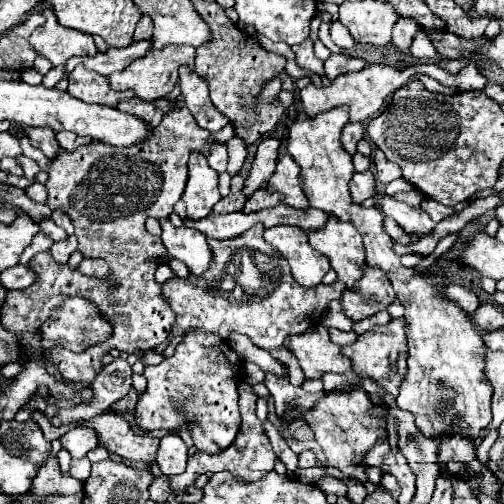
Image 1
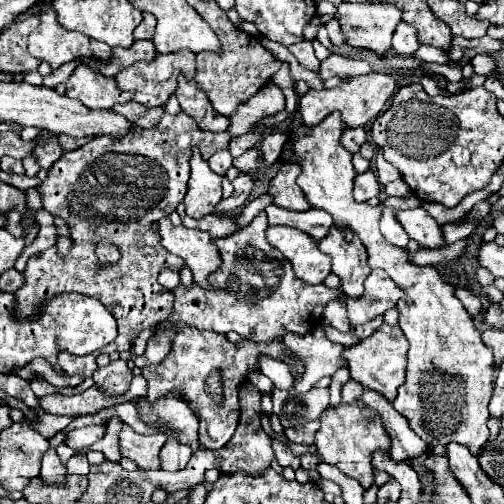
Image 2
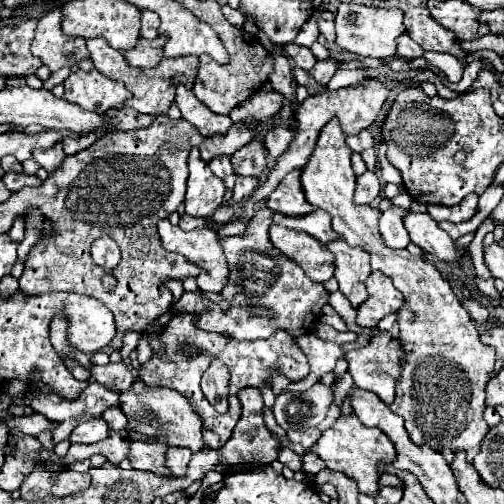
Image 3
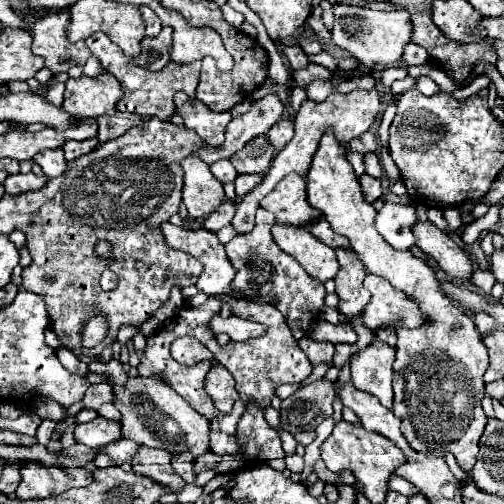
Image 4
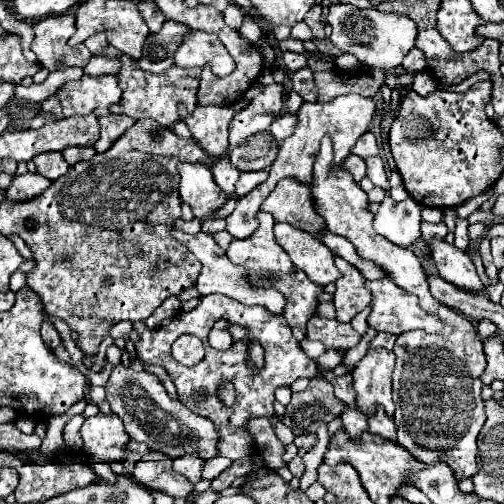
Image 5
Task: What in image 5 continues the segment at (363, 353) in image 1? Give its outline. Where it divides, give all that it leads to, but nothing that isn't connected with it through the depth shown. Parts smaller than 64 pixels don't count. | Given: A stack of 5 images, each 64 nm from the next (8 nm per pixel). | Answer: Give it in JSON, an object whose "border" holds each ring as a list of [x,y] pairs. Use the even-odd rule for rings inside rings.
{"border":[[[370,348],[366,356],[354,366],[354,390],[362,412],[372,412],[380,404],[390,416],[394,414],[392,402],[392,374],[394,352],[386,348]]]}

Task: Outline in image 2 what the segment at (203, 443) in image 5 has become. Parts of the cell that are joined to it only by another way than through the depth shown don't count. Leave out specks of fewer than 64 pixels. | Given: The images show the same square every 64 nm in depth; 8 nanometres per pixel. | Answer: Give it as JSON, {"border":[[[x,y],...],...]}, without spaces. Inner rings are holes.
{"border":[[[164,396],[164,400],[158,400],[154,406],[148,404],[144,398],[136,402],[138,414],[146,424],[164,424],[166,428],[176,428],[180,434],[180,442],[186,442],[192,446],[192,450],[198,450],[198,420],[194,412],[180,400],[178,396]]]}

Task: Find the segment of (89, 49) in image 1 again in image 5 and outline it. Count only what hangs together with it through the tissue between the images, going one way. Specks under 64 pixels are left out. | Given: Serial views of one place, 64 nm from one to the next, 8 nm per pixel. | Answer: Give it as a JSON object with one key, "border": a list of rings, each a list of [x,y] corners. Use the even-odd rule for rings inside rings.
{"border":[[[68,10],[58,16],[48,16],[34,24],[34,42],[32,52],[38,56],[38,62],[50,72],[80,66],[84,68],[92,52],[84,46],[68,46],[70,36],[74,34],[74,10]]]}

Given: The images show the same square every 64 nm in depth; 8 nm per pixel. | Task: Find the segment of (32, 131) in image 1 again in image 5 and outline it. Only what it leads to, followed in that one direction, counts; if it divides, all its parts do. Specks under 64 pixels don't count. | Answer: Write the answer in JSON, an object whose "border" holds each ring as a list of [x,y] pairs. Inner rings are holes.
{"border":[[[42,152],[42,154],[34,156],[32,162],[36,164],[38,174],[46,176],[46,178],[52,180],[52,182],[54,182],[56,178],[64,176],[64,174],[68,172],[68,168],[70,168],[70,166],[66,164],[66,160],[62,158],[62,152]]]}

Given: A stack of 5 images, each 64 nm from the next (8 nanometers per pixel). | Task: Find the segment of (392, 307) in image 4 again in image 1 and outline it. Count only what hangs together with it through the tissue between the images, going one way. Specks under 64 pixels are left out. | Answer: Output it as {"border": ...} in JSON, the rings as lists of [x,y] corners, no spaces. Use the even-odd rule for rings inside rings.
{"border":[[[364,266],[358,290],[344,290],[344,294],[340,296],[340,304],[344,314],[358,322],[380,310],[386,310],[392,298],[394,290],[390,286],[390,280],[386,278],[386,272],[374,266]]]}

